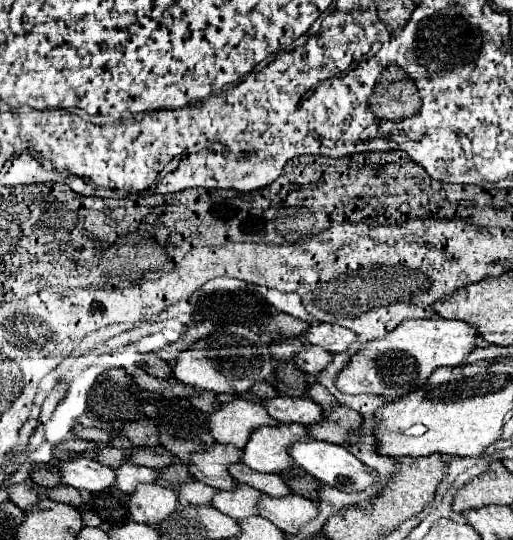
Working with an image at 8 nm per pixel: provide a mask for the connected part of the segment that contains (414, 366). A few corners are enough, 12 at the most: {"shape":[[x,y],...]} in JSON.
{"shape":[[404,320],[338,372],[344,394],[398,396],[462,366],[468,324]]}

